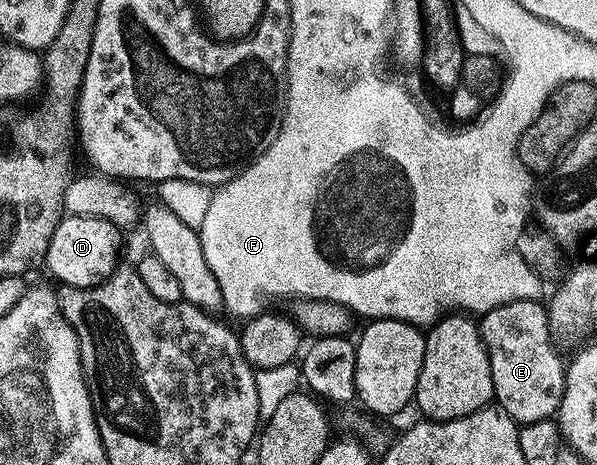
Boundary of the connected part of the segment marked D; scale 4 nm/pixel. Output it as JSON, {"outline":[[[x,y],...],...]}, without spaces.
{"outline":[[[67,215],[60,218],[57,229],[47,246],[45,264],[56,279],[56,284],[64,287],[96,287],[103,283],[120,266],[120,228],[101,217],[77,217]]]}

